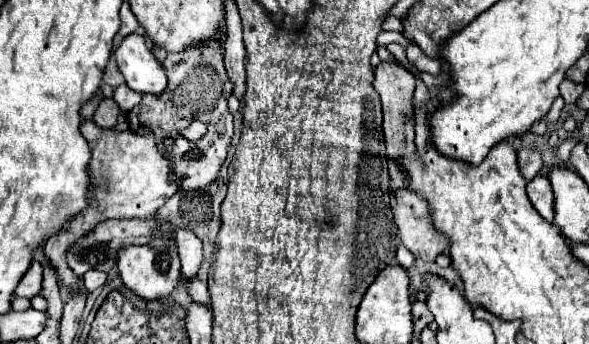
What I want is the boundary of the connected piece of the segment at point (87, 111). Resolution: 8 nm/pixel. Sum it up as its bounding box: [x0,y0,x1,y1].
[81,91,103,119]

